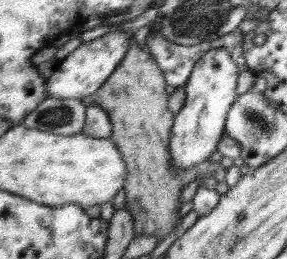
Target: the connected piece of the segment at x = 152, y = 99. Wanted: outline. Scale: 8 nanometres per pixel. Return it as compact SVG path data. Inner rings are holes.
M132 34L132 45L127 50L124 61L119 63L112 75L88 97L83 97L84 106L96 104L107 111L111 121L111 137L119 148L127 167L125 207L134 216L133 232L136 235L158 236L160 242L174 230L178 221L178 195L182 187L198 177L210 175L220 167L220 181L224 181L226 169L220 163L206 163L180 172L174 167L171 155L171 131L175 123L175 113L168 109L170 95L166 92L167 80L159 68L155 56L146 53L138 45ZM224 173L224 175L222 175Z

